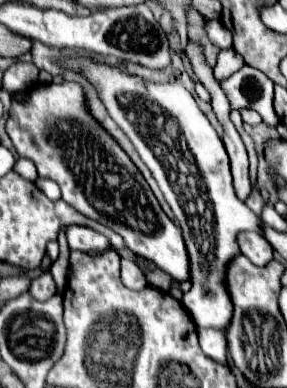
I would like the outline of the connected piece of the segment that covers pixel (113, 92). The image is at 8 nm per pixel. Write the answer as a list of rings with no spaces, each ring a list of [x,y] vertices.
[[[63,57],[57,63],[83,75],[97,89],[107,113],[131,139],[139,157],[149,167],[179,219],[193,261],[191,291],[181,301],[199,327],[225,331],[233,303],[229,301],[229,293],[225,293],[225,285],[221,285],[221,273],[225,273],[225,261],[239,255],[235,235],[243,229],[261,232],[261,219],[233,189],[229,157],[221,137],[201,113],[193,95],[179,83],[153,83],[119,67],[99,63],[93,57]]]

